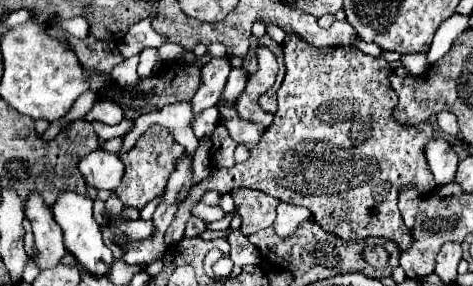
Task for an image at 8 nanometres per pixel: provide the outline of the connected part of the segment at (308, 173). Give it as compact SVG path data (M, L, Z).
M293 32L283 40L283 56L287 72L277 90L279 108L273 124L261 136L251 158L233 168L213 168L211 174L189 192L189 196L201 198L207 188L221 194L231 192L233 188L255 188L281 202L309 208L321 228L343 240L363 242L367 236L383 236L395 240L401 250L409 248L411 234L401 220L397 196L401 188L433 190L433 174L429 172L423 148L427 140L433 138L435 128L427 120L419 124L395 120L393 110L399 96L389 84L393 68L385 58L377 60L357 48L317 48Z

